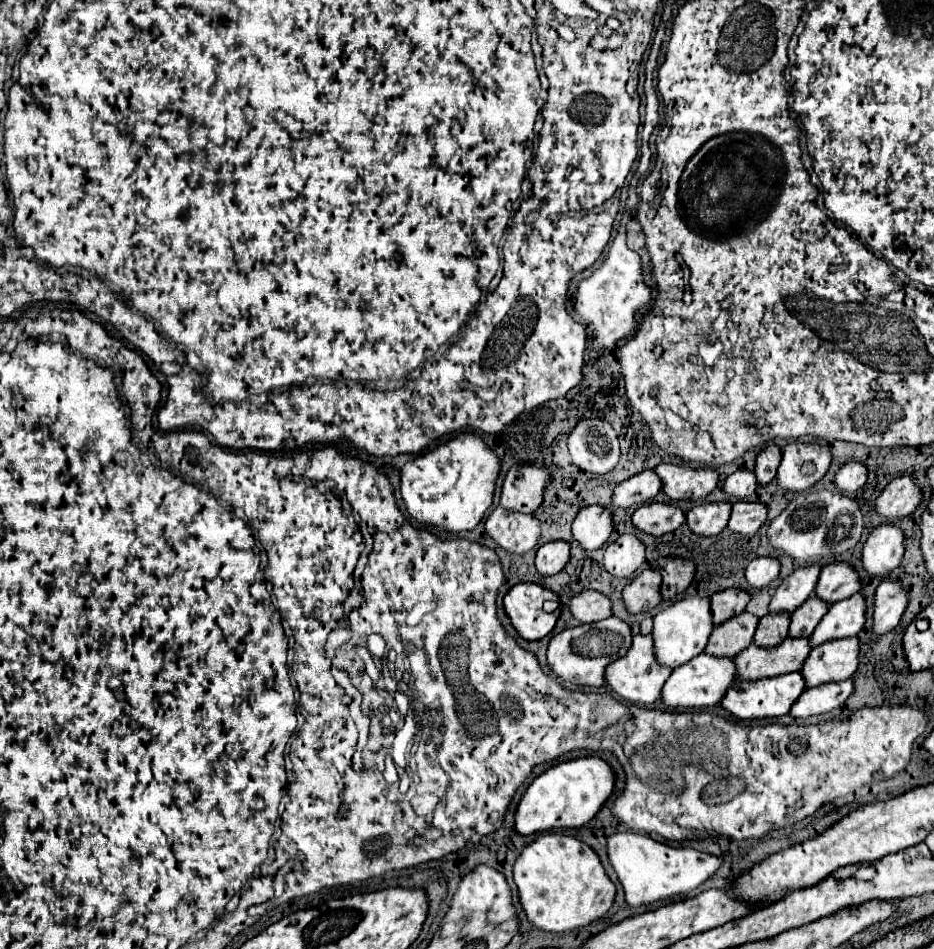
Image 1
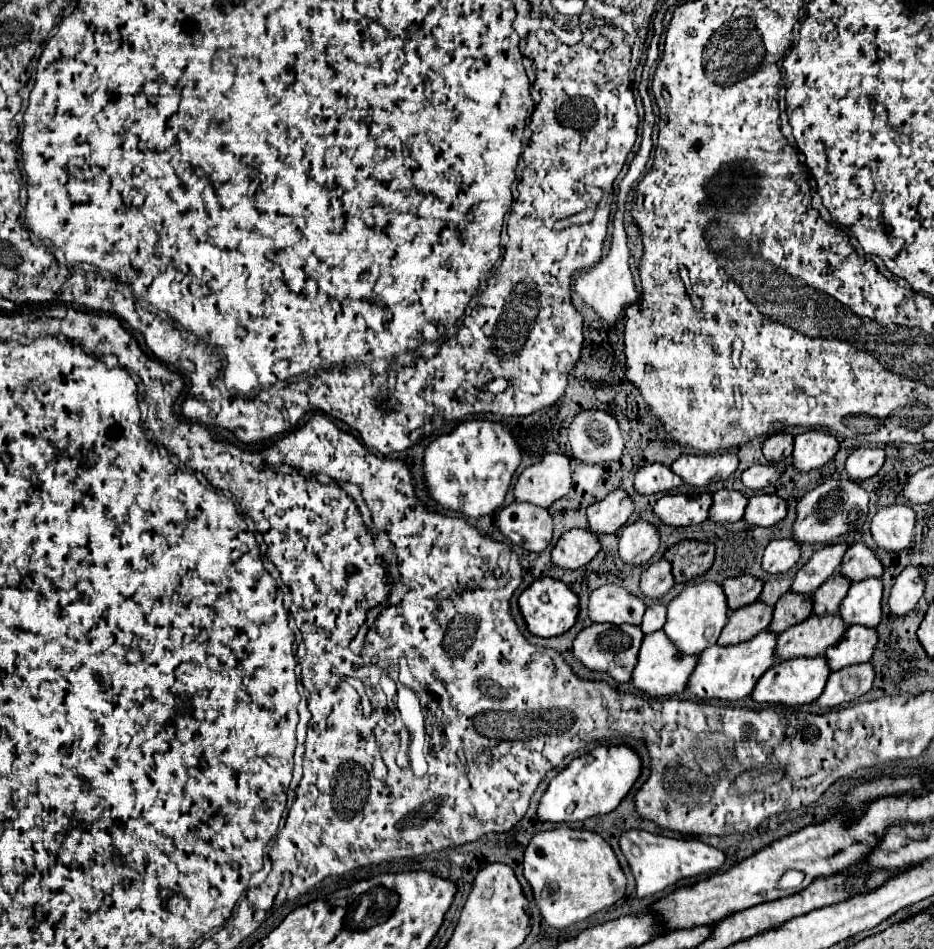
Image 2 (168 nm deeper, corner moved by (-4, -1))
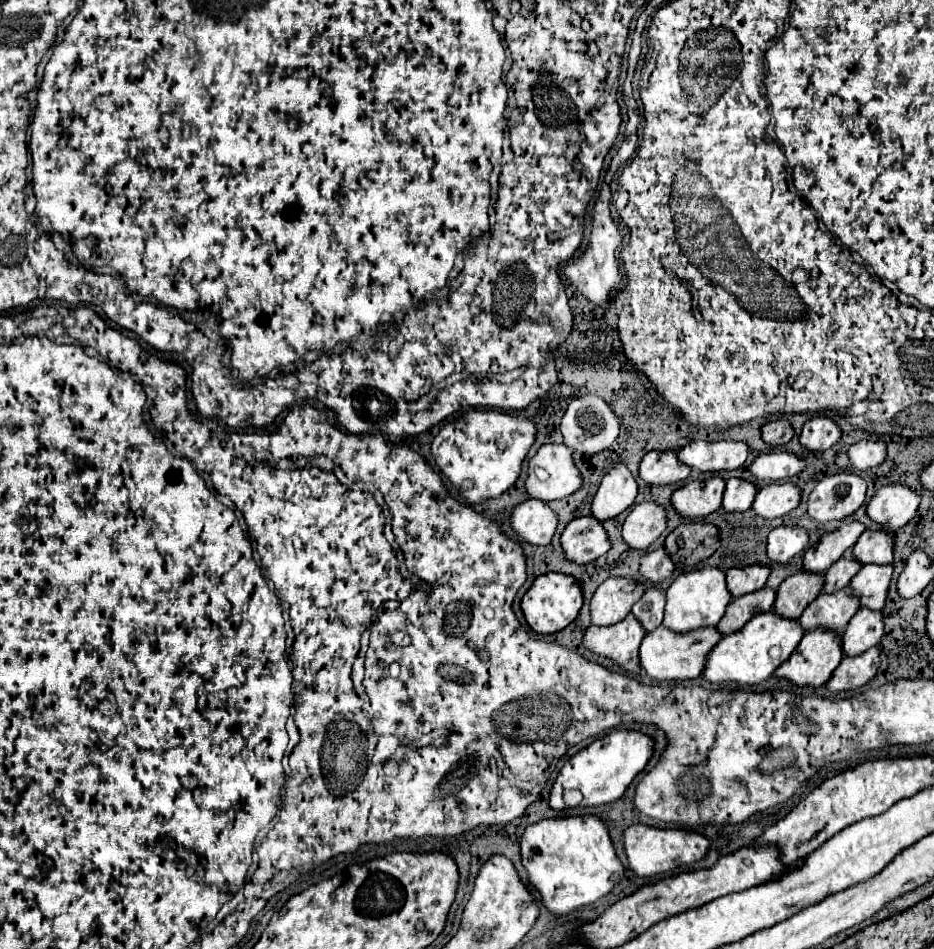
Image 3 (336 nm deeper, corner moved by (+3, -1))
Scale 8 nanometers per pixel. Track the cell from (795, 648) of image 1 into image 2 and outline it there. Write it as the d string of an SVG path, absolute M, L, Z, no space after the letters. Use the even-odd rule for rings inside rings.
M839 614L809 616L801 624L795 624L793 628L779 634L777 658L791 660L799 656L825 654L825 648L837 644L847 628L849 626L841 620Z

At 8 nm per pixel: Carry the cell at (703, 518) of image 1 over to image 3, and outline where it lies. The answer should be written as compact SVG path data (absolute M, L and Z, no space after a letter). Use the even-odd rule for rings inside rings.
M732 478L726 482L726 490L724 490L724 498L722 498L722 508L726 512L746 512L756 496L756 486L752 482L746 480L738 480Z

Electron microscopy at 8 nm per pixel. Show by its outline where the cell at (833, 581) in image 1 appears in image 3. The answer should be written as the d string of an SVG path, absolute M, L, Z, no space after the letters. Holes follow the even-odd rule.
M866 530L852 548L852 556L860 564L892 564L892 548L894 542L886 532L870 532Z

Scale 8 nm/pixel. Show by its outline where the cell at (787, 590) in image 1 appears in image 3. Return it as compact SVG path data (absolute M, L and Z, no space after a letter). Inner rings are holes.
M846 524L836 532L824 534L820 542L806 550L804 554L804 572L824 574L836 560L840 560L864 532L862 524Z

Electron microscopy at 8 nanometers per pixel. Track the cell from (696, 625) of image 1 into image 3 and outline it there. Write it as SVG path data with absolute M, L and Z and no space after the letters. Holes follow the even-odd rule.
M702 568L680 574L666 590L664 626L676 634L688 634L706 626L716 626L722 620L730 600L732 596L726 590L726 578L720 568Z

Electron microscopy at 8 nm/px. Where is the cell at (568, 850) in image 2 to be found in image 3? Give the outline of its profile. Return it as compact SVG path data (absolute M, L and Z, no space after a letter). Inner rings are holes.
M592 814L536 822L524 830L520 846L528 880L540 892L546 910L554 916L564 916L594 904L624 876L604 822Z

